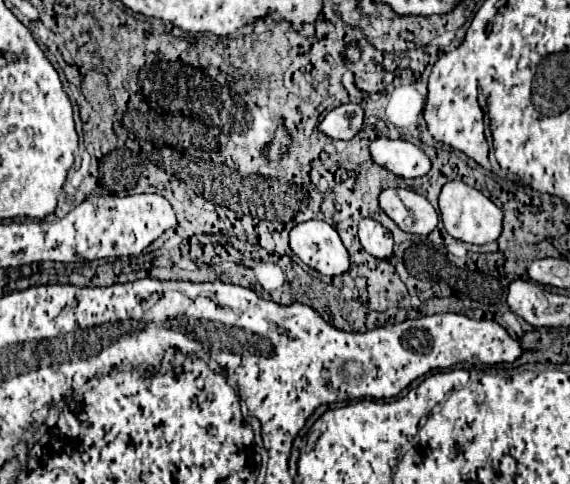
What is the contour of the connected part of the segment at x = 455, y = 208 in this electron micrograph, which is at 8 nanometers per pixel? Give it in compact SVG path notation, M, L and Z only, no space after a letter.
M458 180L444 184L440 192L440 216L442 216L446 232L452 238L468 242L468 244L488 244L488 242L498 240L502 234L504 212L490 198L486 198L480 190Z

